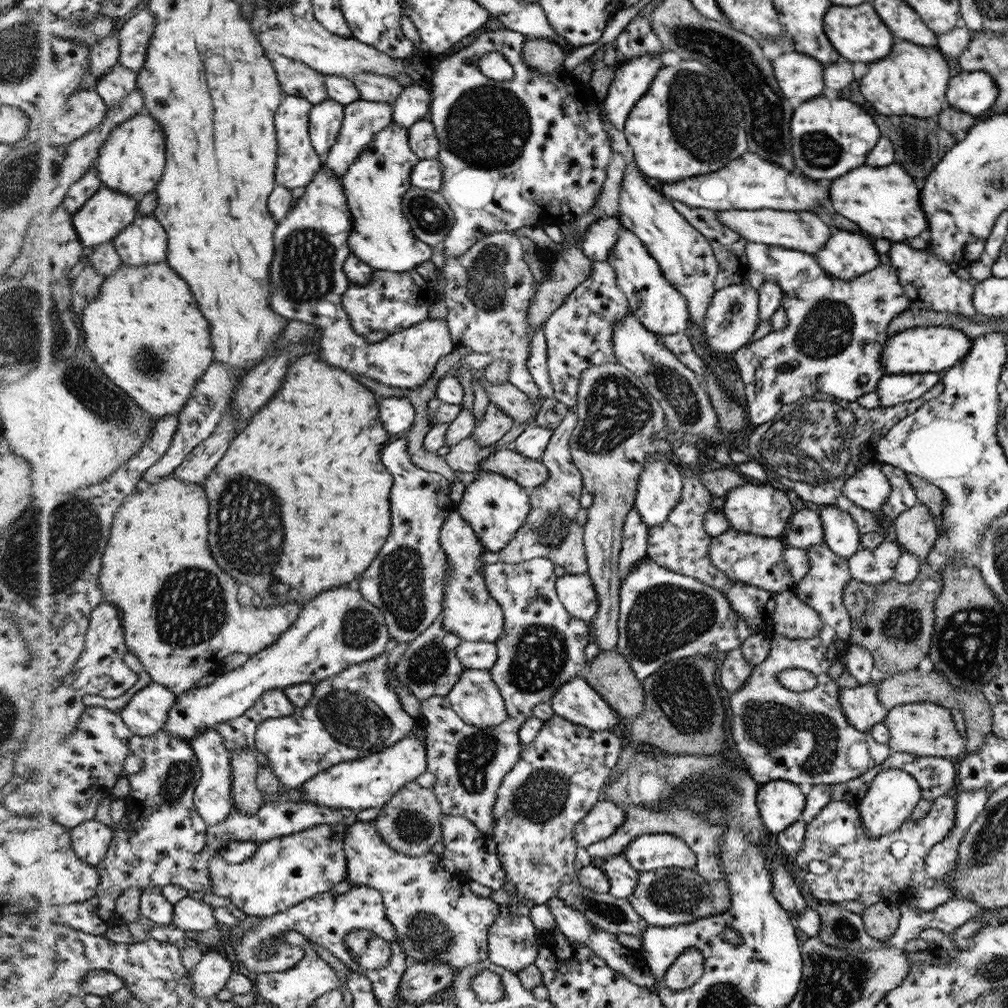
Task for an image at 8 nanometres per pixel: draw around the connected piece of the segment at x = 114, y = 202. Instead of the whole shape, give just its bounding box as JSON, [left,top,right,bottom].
[74,186,140,252]

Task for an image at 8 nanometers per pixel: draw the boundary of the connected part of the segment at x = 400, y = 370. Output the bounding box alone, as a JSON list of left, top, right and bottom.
[272,161,456,388]

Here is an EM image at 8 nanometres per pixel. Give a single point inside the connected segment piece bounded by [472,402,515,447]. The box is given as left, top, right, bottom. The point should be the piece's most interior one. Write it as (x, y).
(496, 423)

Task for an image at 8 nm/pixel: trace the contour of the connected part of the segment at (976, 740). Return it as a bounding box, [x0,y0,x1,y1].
[877,668,994,753]

